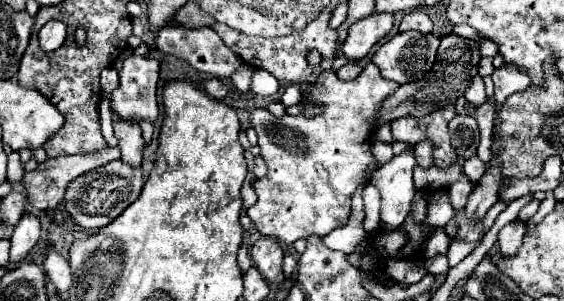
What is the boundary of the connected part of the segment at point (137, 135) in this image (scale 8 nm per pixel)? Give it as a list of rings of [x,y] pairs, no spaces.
[[[113,117],[113,127],[115,127],[115,137],[119,141],[121,149],[121,161],[141,167],[143,163],[143,137],[141,137],[141,127],[133,121],[121,121]]]

